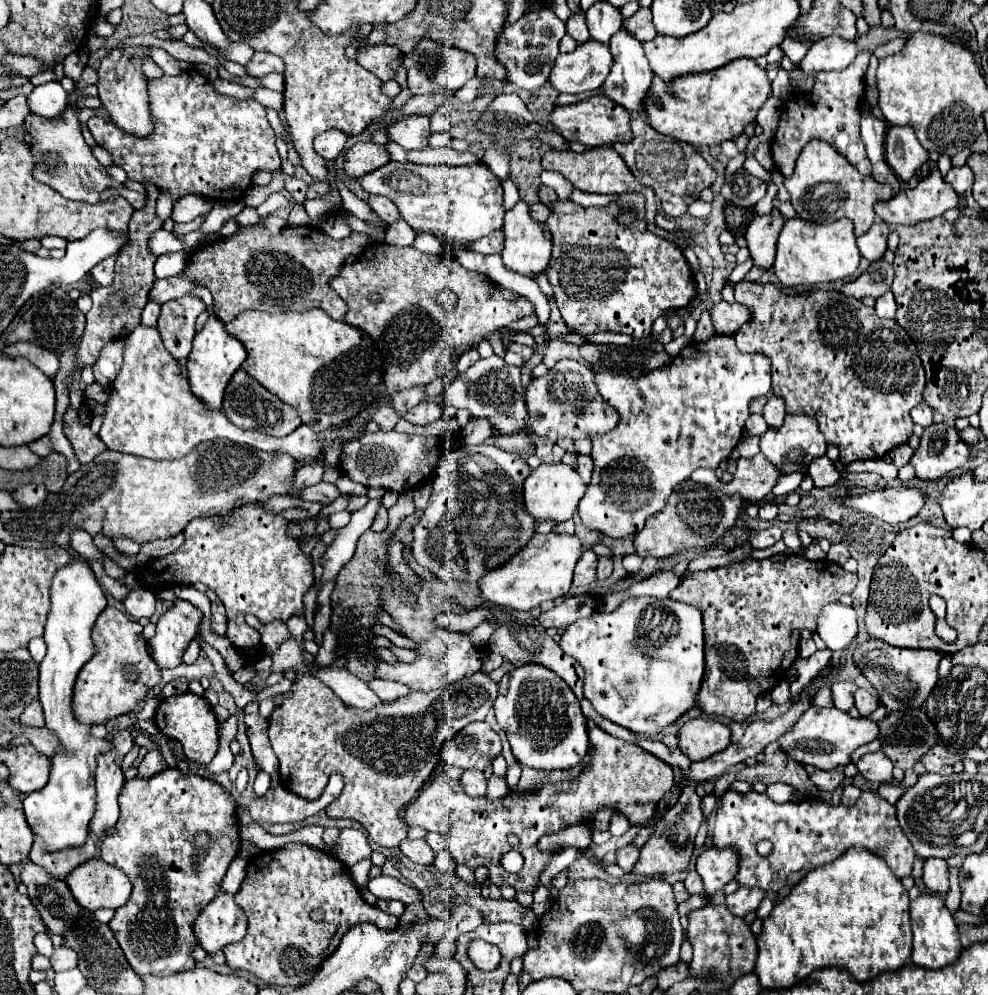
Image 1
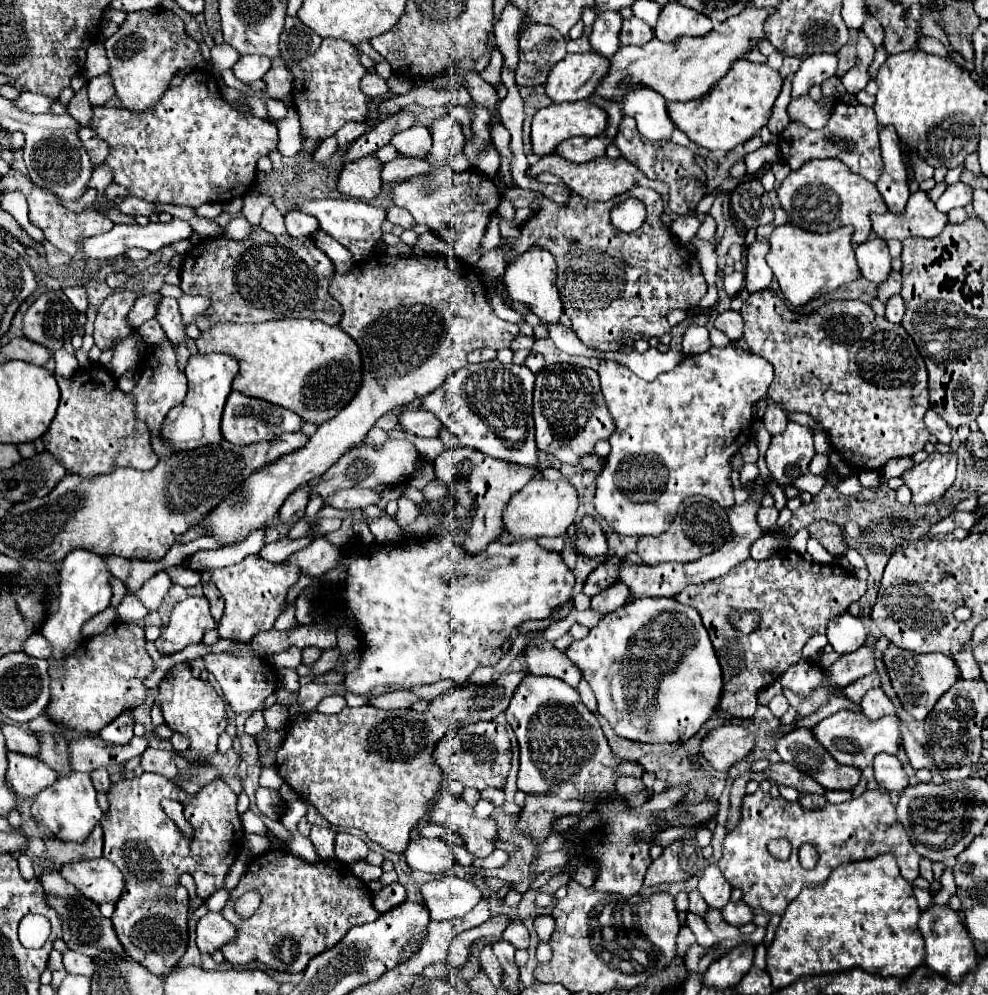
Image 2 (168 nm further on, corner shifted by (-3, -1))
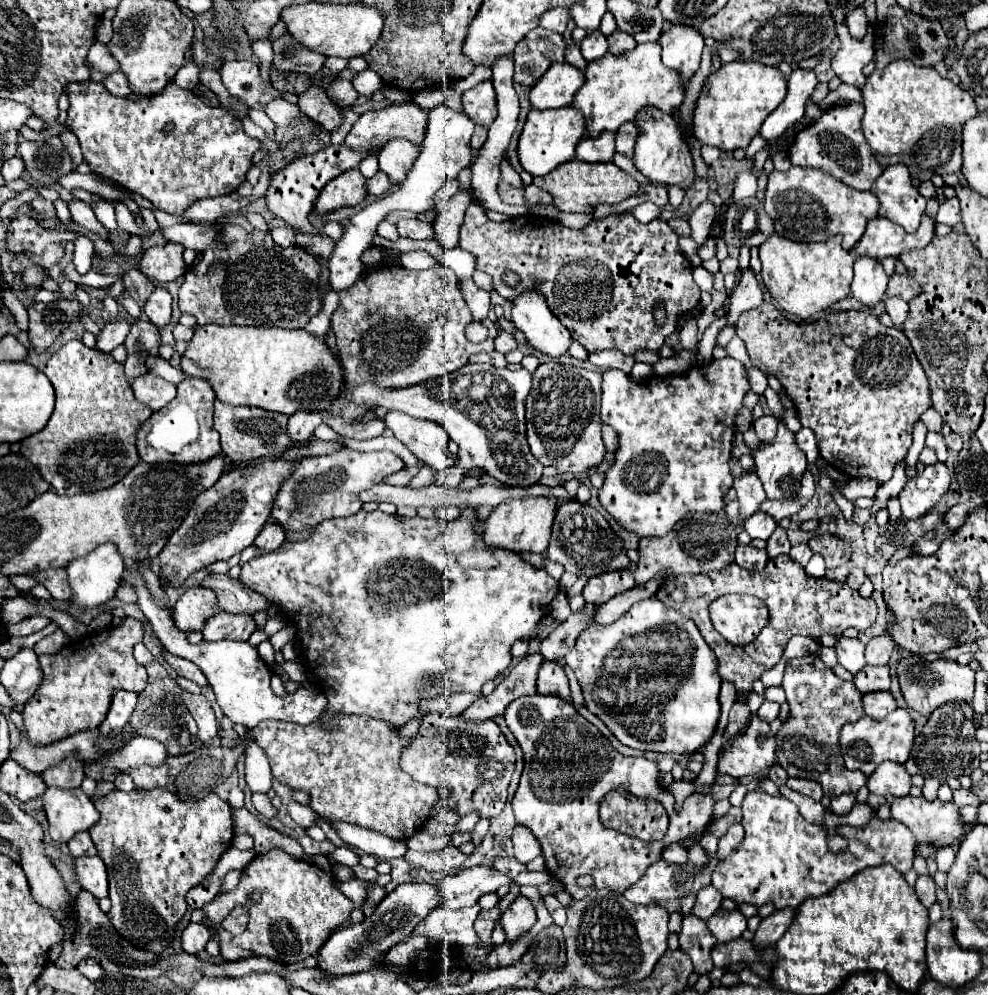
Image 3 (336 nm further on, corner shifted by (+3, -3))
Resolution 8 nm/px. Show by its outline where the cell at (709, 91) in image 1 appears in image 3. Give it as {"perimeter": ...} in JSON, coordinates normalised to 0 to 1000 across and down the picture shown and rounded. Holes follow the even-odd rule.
{"perimeter":[[[743,60],[721,72],[711,86],[709,98],[704,101],[702,115],[702,137],[709,145],[725,147],[733,153],[755,149],[767,135],[771,123],[783,113],[796,98],[798,80],[787,68],[773,66],[761,60]]]}

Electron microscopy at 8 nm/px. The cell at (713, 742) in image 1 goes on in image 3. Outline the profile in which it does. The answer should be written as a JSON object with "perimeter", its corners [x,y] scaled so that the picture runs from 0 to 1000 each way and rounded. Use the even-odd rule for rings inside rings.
{"perimeter":[[[763,722],[755,738],[729,758],[727,774],[749,784],[753,780],[771,780],[783,768],[787,768],[785,742],[775,726]]]}

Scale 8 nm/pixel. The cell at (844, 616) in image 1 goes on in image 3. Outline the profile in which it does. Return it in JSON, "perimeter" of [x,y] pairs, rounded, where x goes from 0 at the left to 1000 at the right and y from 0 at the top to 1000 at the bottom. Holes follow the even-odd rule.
{"perimeter":[[[848,641],[846,647],[848,665],[862,677],[868,677],[877,669],[874,661],[874,647],[868,641]]]}

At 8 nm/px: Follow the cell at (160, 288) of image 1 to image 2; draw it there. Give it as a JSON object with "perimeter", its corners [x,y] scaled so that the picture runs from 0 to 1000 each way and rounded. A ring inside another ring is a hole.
{"perimeter":[[[160,293],[140,297],[140,302],[138,302],[136,310],[134,310],[134,312],[132,312],[132,316],[130,316],[132,326],[134,326],[136,330],[140,330],[144,324],[148,324],[148,322],[156,320],[156,318],[158,318],[158,310],[160,310],[160,306],[162,306],[162,302],[164,302],[164,295],[160,295]]]}

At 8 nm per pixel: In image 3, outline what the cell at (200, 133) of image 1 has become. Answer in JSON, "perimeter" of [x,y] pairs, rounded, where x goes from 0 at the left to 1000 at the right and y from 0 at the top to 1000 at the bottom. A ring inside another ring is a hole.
{"perimeter":[[[71,82],[65,90],[71,109],[67,127],[79,137],[85,161],[91,171],[105,181],[111,181],[130,193],[138,193],[154,203],[158,211],[184,217],[198,201],[221,199],[237,193],[255,169],[255,157],[263,149],[263,143],[249,137],[245,123],[229,109],[209,107],[196,92],[170,84],[158,96],[146,96],[140,101],[119,98],[107,92],[103,82]]]}

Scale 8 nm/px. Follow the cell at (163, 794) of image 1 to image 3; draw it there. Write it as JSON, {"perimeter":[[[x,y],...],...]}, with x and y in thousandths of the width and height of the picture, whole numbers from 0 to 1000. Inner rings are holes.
{"perimeter":[[[166,792],[134,796],[113,794],[111,798],[99,802],[95,810],[101,816],[101,824],[91,832],[91,840],[95,844],[99,860],[105,864],[109,874],[113,905],[109,923],[119,939],[123,939],[136,951],[164,959],[172,953],[176,933],[188,917],[188,896],[202,888],[217,874],[221,862],[235,848],[233,810],[217,796],[198,806],[184,806],[180,800]]]}

